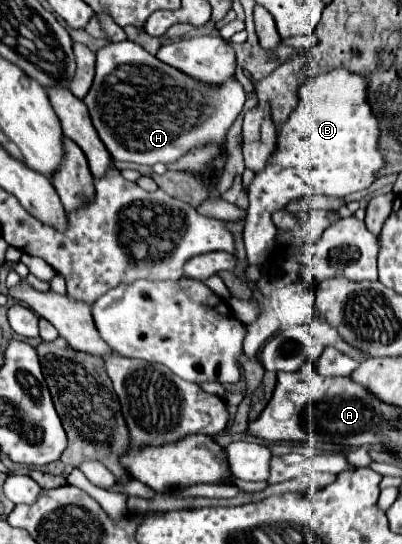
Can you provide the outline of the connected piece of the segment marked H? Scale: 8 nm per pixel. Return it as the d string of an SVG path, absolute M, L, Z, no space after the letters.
M129 39L97 51L95 81L85 95L93 125L115 161L139 165L175 163L183 153L203 145L219 145L243 109L243 85L231 77L223 85L207 85L159 61Z

